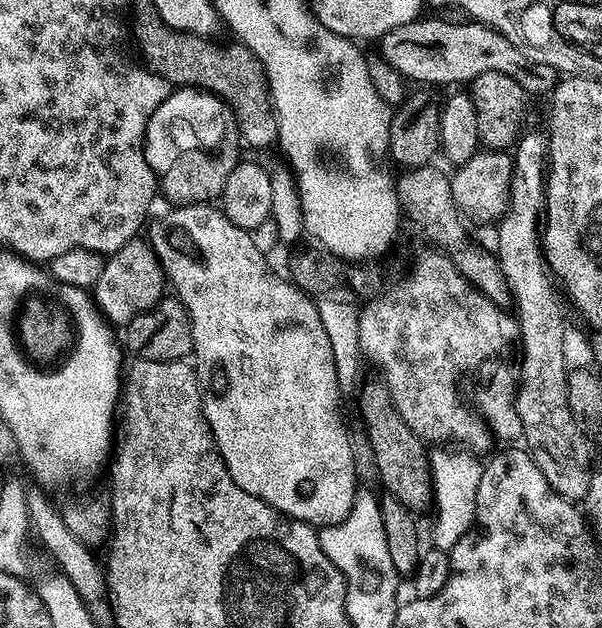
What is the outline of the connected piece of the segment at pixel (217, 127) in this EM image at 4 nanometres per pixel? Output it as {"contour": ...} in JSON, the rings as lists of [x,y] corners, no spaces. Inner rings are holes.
{"contour":[[[195,87],[170,90],[167,101],[151,113],[145,130],[145,156],[154,171],[163,173],[175,161],[190,153],[219,153],[221,141],[227,139],[227,125],[235,116],[224,99],[212,91]]]}

